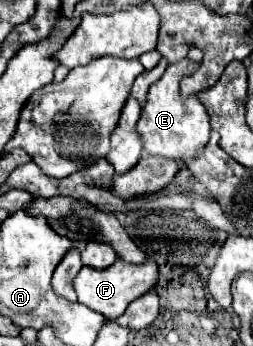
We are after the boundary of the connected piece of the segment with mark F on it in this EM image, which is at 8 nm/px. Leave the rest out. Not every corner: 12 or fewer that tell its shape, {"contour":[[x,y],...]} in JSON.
{"contour":[[117,258],[75,276],[81,304],[117,320],[157,286],[157,264]]}

